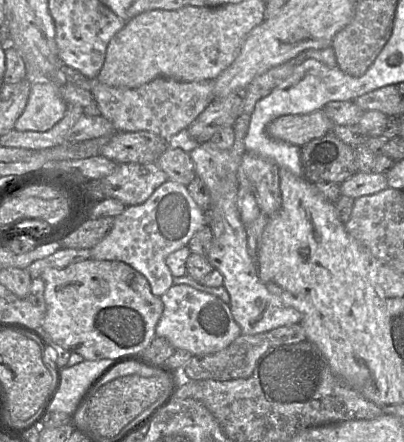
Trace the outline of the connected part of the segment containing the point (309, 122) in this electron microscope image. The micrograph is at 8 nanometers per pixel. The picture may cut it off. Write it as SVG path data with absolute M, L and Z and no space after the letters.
M320 109L309 114L280 116L267 125L266 133L273 139L301 147L331 132L333 126L333 122Z

